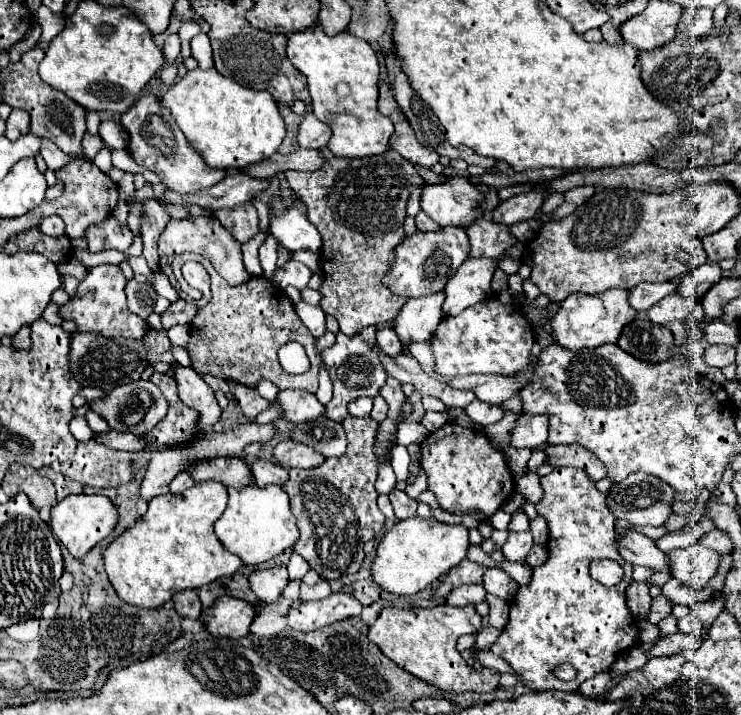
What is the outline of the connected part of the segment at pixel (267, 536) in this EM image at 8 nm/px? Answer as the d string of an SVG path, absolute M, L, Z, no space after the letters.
M249 484L247 488L229 488L229 504L223 512L223 516L215 522L215 534L221 540L221 544L237 554L243 564L263 564L283 552L285 548L291 548L297 538L297 520L289 506L289 496L281 486L267 486L259 488L257 484Z

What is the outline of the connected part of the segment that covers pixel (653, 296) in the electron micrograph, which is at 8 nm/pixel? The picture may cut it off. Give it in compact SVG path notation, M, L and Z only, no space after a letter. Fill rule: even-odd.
M641 282L637 284L631 292L629 292L629 304L643 312L647 308L651 308L657 300L665 298L667 294L677 292L677 286L673 282L657 282L657 284L649 284L649 282Z

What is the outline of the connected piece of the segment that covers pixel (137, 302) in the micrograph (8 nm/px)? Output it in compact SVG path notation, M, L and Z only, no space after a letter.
M133 278L125 286L125 294L127 294L127 304L129 304L131 312L135 312L137 316L147 318L153 312L155 302L157 302L157 294L149 282L141 284Z

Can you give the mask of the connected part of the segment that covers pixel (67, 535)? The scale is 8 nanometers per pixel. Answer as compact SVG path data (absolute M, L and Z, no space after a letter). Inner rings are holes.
M71 494L51 508L51 528L57 540L71 552L71 556L85 556L95 544L107 538L119 522L115 504L103 494Z

